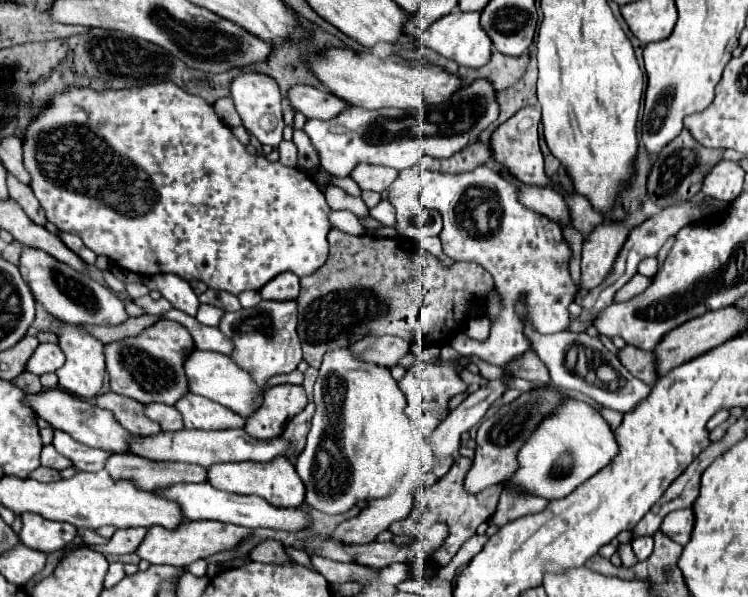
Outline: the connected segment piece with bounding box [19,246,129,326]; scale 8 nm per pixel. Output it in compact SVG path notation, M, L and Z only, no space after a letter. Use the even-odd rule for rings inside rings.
M23 246L19 266L25 272L25 278L29 282L29 288L33 292L35 300L41 302L49 314L53 314L55 318L59 318L63 322L117 326L129 318L123 300L115 292L111 292L109 288L91 280L89 276L75 272L73 268L69 268L67 264L59 262L57 258L53 258L51 254L43 252L39 248Z

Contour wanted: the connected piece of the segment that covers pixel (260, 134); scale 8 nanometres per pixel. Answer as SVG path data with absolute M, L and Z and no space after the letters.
M241 72L233 78L231 82L231 98L235 102L235 108L243 120L243 126L261 142L261 144L269 144L273 148L279 146L279 142L283 140L283 114L281 114L281 90L277 88L277 82L267 76L267 74L259 74L259 72Z

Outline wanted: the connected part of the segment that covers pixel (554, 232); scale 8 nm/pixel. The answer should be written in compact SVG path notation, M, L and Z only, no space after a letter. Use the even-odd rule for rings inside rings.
M479 166L469 172L421 172L419 200L425 208L439 210L443 216L443 230L439 234L443 252L457 262L481 264L495 280L503 296L503 312L493 322L491 334L483 342L471 340L467 334L457 332L451 346L463 356L479 356L489 364L503 366L509 358L527 350L521 320L513 310L515 300L525 294L527 310L533 326L543 334L553 334L569 328L567 306L575 298L575 284L569 276L571 250L561 234L559 224L551 218L519 204L515 188L497 176L489 166Z

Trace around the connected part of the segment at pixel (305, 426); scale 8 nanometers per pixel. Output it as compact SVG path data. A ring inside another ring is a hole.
M309 402L309 404L305 406L305 410L299 412L299 414L287 424L287 428L285 428L285 432L283 432L283 436L285 436L287 440L293 440L293 444L297 444L297 454L299 454L299 452L303 450L303 446L305 446L305 440L307 440L309 428L311 428L311 418L313 418L313 414L315 414L315 404Z

